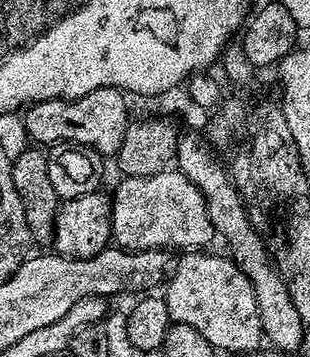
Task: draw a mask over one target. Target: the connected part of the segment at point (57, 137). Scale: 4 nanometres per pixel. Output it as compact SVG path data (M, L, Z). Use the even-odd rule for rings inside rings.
M117 87L93 89L79 99L46 99L30 104L22 112L21 118L27 130L28 140L35 145L58 145L69 143L98 151L100 156L118 156L121 141L125 141L128 96Z

